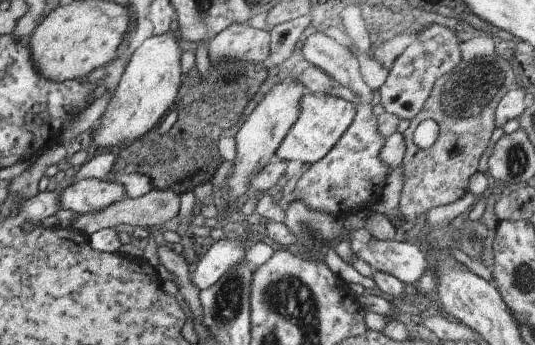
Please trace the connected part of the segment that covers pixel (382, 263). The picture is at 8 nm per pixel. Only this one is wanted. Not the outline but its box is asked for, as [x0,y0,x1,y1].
[348,227,429,283]

